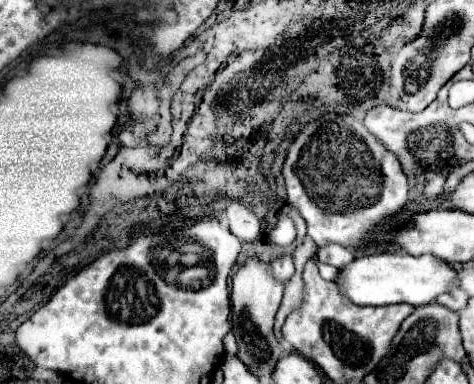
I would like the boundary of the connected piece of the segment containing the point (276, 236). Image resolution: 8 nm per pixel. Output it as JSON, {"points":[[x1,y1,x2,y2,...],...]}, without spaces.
{"points":[[279,216,279,222,277,226,271,230,271,240,277,244,277,246,289,246,295,238,297,238,297,230,295,230,295,224,289,216]]}

